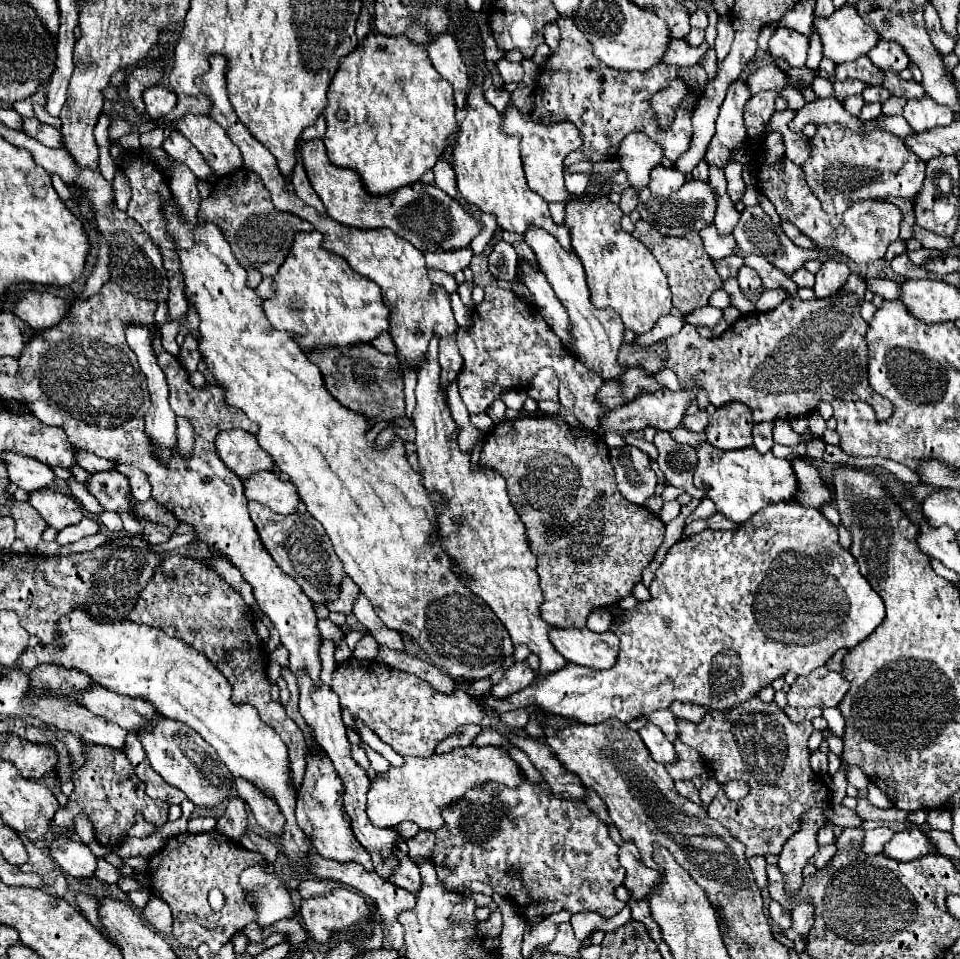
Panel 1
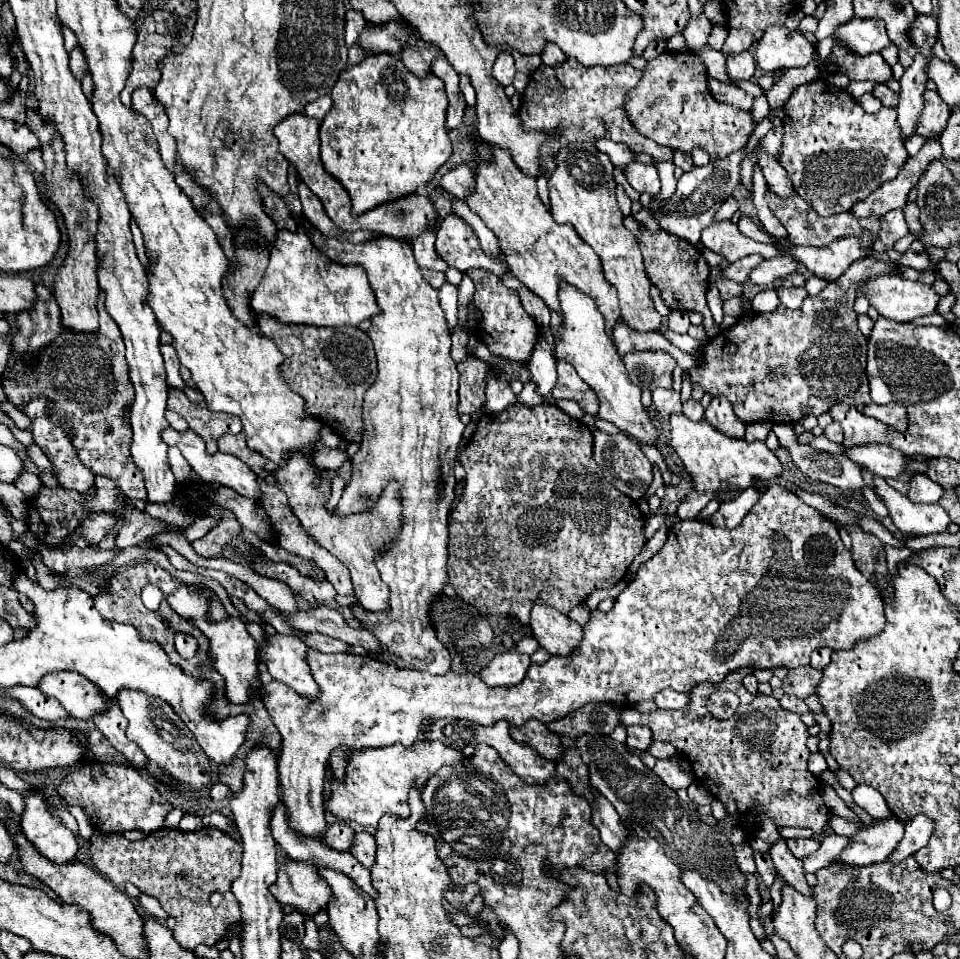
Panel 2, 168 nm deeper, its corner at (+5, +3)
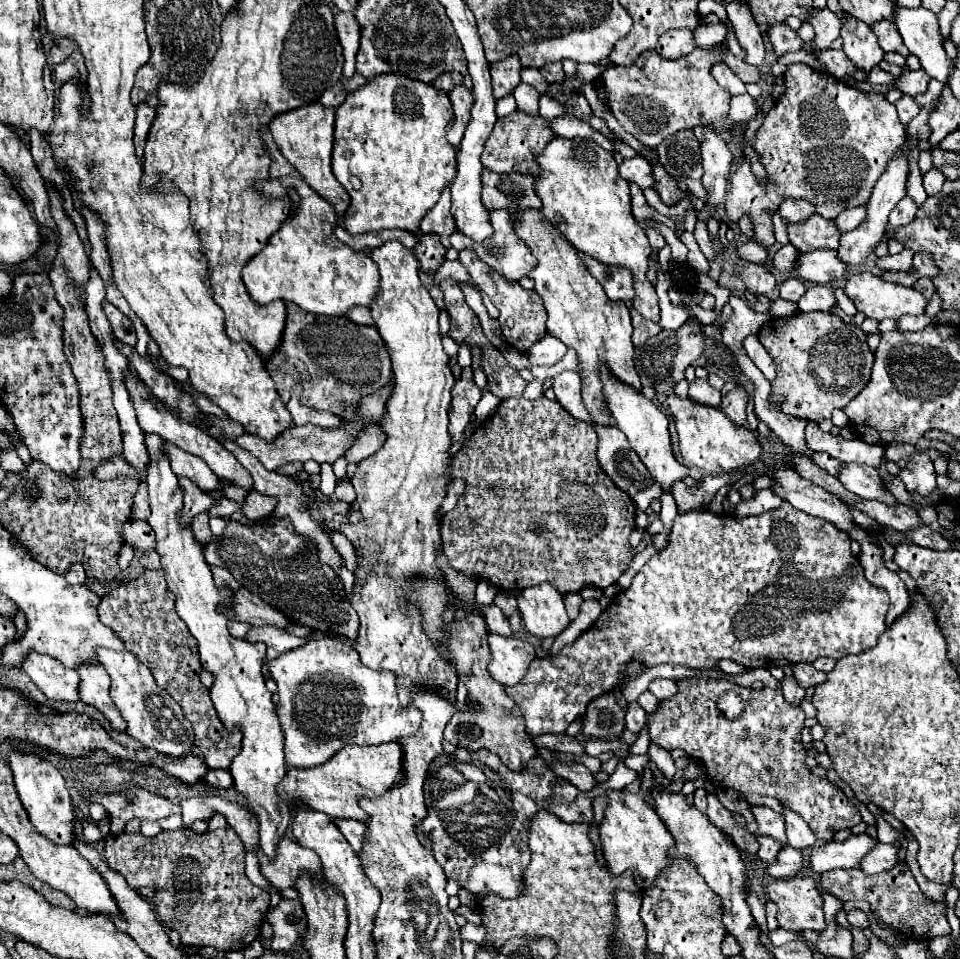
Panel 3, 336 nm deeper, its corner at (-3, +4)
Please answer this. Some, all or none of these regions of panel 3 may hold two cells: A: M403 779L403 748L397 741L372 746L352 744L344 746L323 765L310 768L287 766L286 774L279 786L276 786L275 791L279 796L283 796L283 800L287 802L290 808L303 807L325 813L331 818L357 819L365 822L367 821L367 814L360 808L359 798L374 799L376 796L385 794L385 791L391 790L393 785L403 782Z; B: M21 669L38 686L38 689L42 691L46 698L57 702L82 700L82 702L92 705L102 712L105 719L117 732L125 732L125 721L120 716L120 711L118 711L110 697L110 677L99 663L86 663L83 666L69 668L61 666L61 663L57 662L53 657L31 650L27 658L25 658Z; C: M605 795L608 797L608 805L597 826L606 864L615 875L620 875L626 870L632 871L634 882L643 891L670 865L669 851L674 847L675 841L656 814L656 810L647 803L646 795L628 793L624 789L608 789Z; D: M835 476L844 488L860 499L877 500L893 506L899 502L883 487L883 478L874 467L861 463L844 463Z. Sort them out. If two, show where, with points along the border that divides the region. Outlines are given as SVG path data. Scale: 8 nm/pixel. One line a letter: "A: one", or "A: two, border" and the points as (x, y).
A: one
B: two, border (75, 668), (74, 670), (79, 676), (79, 699)
C: one
D: one

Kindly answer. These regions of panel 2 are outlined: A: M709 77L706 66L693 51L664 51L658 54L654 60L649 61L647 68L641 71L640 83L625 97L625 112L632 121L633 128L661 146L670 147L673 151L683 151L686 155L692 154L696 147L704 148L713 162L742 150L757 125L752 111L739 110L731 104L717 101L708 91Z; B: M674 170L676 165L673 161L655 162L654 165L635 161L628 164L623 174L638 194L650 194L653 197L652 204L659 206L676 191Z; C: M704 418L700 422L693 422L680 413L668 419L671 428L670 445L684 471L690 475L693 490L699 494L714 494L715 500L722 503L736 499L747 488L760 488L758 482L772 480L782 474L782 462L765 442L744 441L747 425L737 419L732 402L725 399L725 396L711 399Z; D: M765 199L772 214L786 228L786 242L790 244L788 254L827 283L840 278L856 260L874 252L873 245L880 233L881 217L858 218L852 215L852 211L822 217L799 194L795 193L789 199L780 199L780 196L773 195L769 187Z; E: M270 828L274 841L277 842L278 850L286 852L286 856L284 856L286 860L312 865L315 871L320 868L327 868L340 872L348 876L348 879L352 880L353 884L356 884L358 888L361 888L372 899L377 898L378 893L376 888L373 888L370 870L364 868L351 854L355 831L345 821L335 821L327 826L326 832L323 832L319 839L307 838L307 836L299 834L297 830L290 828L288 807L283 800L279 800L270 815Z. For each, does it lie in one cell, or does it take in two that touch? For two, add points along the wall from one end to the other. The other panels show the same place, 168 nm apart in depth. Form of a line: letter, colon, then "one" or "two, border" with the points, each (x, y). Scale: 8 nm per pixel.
A: one
B: two, border (654, 164), (660, 180), (660, 189), (653, 197)
C: two, border (704, 419), (725, 435), (743, 439)
D: two, border (790, 245), (821, 247), (845, 235), (868, 232), (872, 237), (864, 248), (868, 253)
E: two, border (318, 840), (332, 849), (350, 852)

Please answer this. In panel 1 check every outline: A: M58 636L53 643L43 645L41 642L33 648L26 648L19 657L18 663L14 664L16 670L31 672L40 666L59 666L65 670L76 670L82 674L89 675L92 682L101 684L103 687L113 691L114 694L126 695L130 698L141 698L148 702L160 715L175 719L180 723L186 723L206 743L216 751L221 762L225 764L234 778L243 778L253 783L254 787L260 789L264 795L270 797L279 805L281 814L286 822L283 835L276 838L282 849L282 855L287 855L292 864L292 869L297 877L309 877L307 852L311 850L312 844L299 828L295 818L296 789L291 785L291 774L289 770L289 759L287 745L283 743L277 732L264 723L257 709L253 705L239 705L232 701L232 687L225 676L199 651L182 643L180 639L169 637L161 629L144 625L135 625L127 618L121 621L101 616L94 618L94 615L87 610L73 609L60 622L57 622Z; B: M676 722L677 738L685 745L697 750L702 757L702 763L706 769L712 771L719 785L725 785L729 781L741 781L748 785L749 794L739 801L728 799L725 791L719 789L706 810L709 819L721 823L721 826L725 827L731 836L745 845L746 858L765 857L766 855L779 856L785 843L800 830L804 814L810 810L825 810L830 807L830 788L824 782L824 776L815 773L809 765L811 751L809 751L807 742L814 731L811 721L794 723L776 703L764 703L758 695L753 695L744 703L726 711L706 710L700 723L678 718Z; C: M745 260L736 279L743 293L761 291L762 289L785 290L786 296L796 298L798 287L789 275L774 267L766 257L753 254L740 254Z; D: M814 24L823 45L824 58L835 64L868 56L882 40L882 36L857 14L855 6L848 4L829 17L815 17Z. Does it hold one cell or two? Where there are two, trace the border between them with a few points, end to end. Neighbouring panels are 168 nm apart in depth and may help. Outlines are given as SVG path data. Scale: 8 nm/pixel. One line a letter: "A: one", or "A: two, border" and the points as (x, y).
A: one
B: one
C: two, border (745, 265), (750, 266), (760, 277), (763, 288)
D: one

